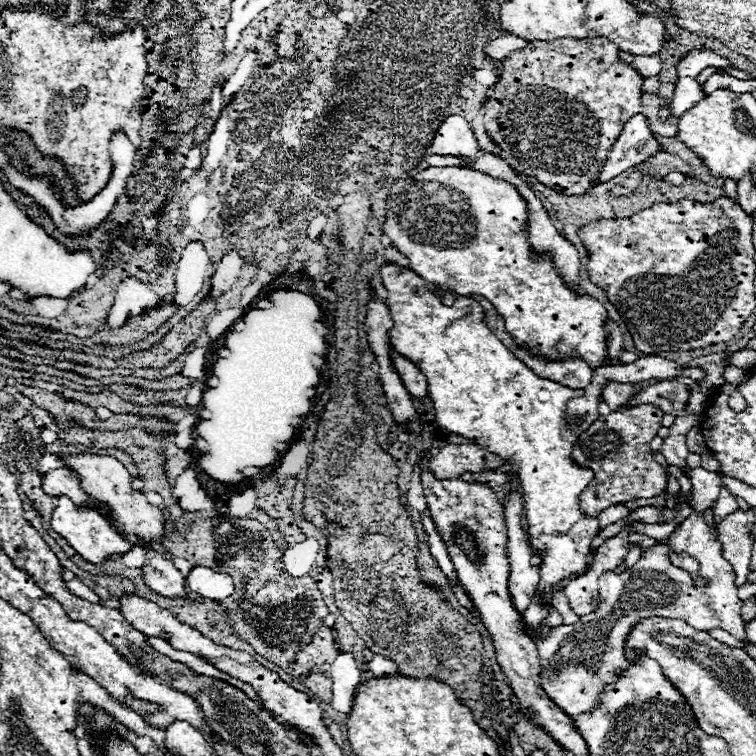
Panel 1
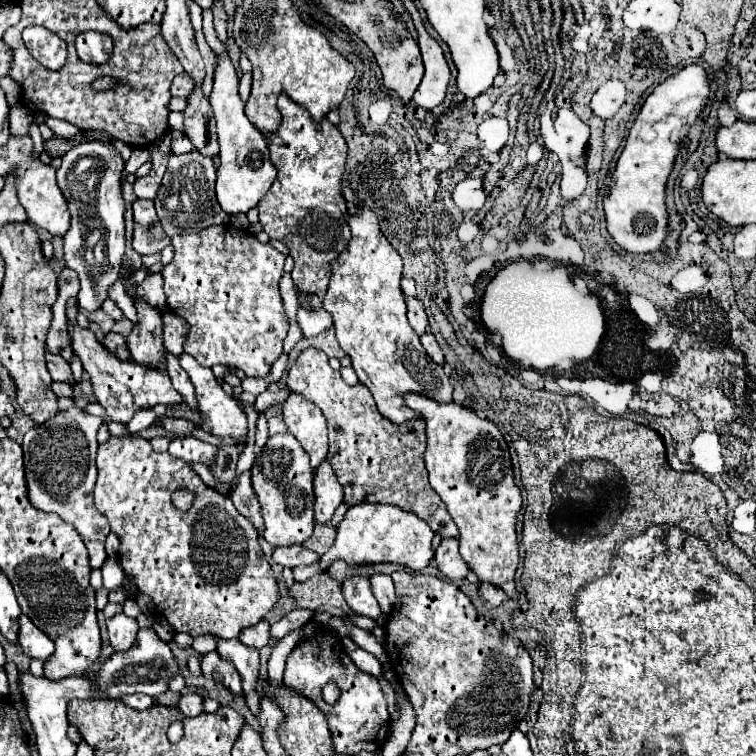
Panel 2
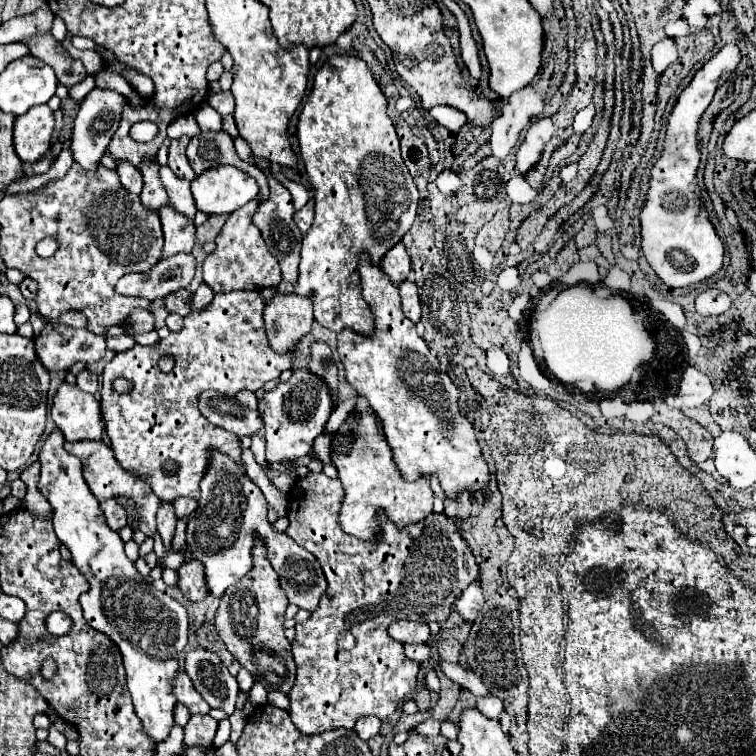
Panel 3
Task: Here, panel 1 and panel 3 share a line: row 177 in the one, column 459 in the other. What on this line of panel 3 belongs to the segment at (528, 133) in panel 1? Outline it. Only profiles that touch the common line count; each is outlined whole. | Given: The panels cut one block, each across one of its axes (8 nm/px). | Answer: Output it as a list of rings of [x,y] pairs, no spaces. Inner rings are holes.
[[[310,472],[308,476],[304,478],[298,478],[288,494],[288,500],[290,500],[290,506],[288,506],[288,520],[290,520],[290,526],[286,530],[286,534],[290,538],[296,540],[296,544],[300,544],[302,548],[306,548],[308,552],[312,552],[316,556],[316,560],[320,562],[324,574],[326,574],[326,580],[328,580],[328,592],[326,596],[322,598],[320,602],[320,608],[302,624],[296,624],[296,638],[292,642],[292,654],[294,654],[294,662],[296,662],[296,682],[288,694],[290,698],[290,718],[294,722],[294,726],[304,732],[304,734],[322,734],[326,730],[332,730],[332,728],[354,728],[356,720],[360,716],[368,716],[368,714],[374,714],[378,718],[388,718],[394,710],[396,710],[396,704],[408,696],[414,688],[416,688],[416,678],[418,678],[418,670],[420,670],[420,664],[414,662],[414,660],[408,660],[406,654],[404,654],[404,646],[396,640],[392,640],[388,636],[388,626],[394,622],[394,620],[426,620],[426,622],[444,622],[448,620],[450,616],[450,606],[454,604],[454,600],[458,600],[460,592],[464,592],[476,578],[478,578],[478,564],[474,560],[474,554],[470,550],[470,546],[466,544],[466,540],[460,536],[460,530],[456,526],[454,520],[450,520],[444,512],[430,512],[430,516],[426,516],[426,520],[420,520],[418,524],[412,524],[410,528],[398,528],[394,522],[388,522],[386,520],[386,512],[378,512],[378,536],[374,540],[358,540],[346,532],[342,532],[340,524],[338,524],[338,512],[340,512],[340,504],[342,504],[342,484],[338,478],[328,478],[324,472]],[[344,630],[350,630],[356,640],[358,640],[358,648],[356,652],[342,652],[338,646],[336,646],[336,636]]]

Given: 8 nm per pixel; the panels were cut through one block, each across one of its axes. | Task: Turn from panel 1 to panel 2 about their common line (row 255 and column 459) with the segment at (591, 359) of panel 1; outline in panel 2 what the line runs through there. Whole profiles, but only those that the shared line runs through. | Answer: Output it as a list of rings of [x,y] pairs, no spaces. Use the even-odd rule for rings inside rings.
[[[406,392],[404,402],[416,410],[416,414],[426,422],[426,468],[430,472],[430,484],[436,494],[446,504],[450,516],[454,518],[460,534],[460,554],[470,570],[478,576],[478,580],[498,586],[506,592],[508,598],[518,598],[514,586],[514,572],[518,566],[518,542],[516,542],[516,516],[522,508],[522,496],[518,486],[514,484],[514,472],[510,462],[510,452],[504,436],[496,428],[496,424],[488,418],[480,418],[470,408],[458,402],[438,402],[418,392]]]

